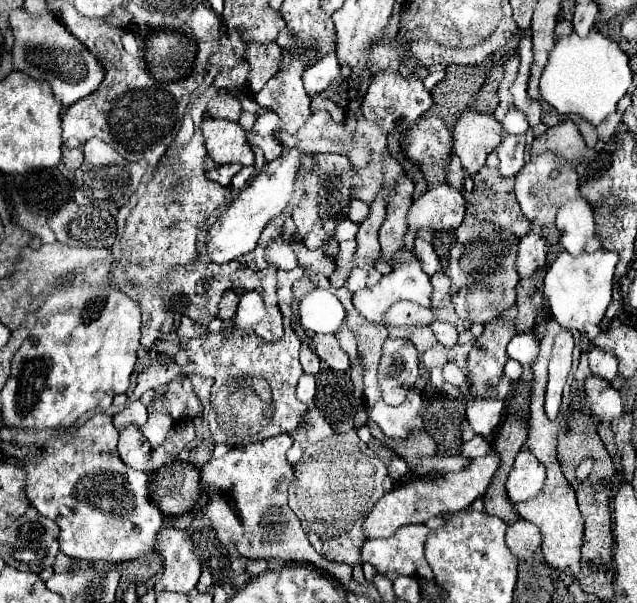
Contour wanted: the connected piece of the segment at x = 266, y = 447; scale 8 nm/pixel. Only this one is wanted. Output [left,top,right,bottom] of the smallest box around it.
[201,433,351,583]

